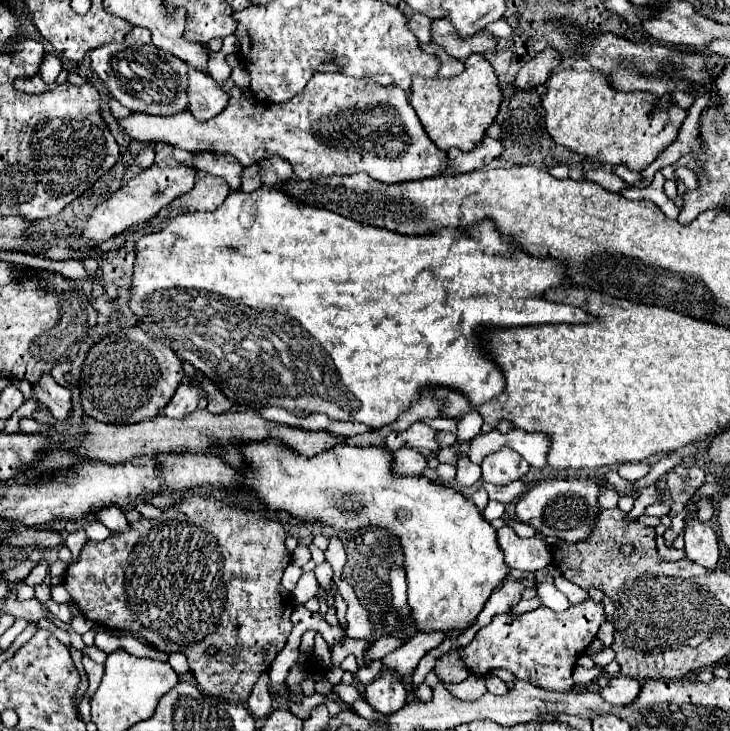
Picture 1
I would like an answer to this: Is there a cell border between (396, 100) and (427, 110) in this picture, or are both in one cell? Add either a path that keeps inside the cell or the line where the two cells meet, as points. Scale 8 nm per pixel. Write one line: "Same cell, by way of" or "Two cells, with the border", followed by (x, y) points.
Two cells, with the border (408, 93), (410, 104), (416, 111), (426, 134), (437, 146), (437, 149), (445, 151)

